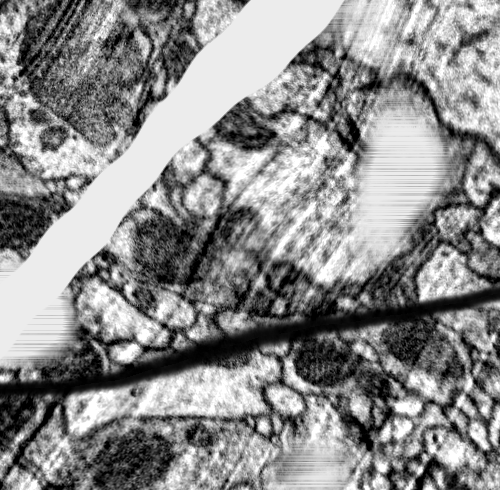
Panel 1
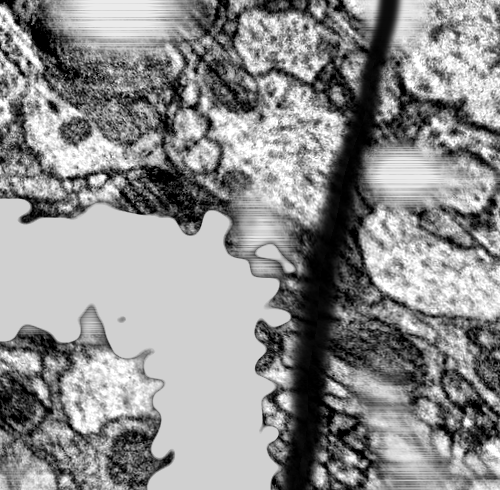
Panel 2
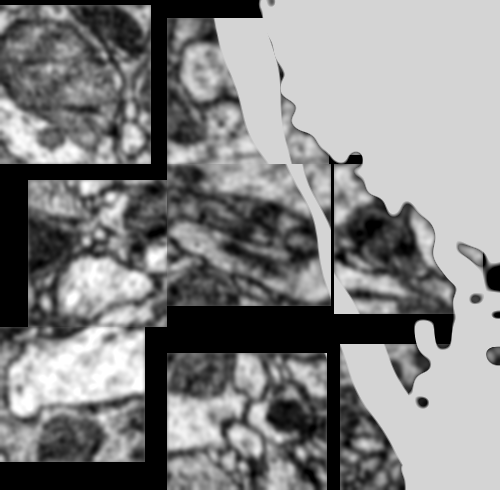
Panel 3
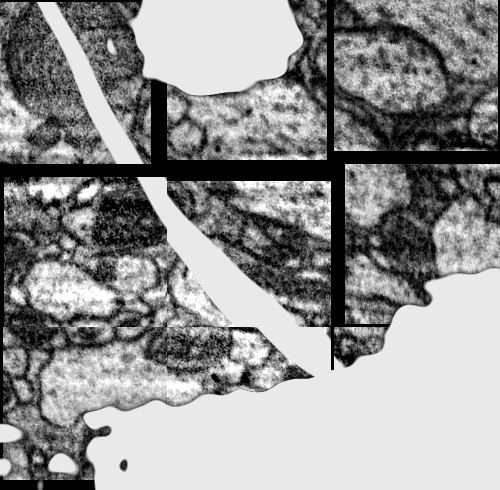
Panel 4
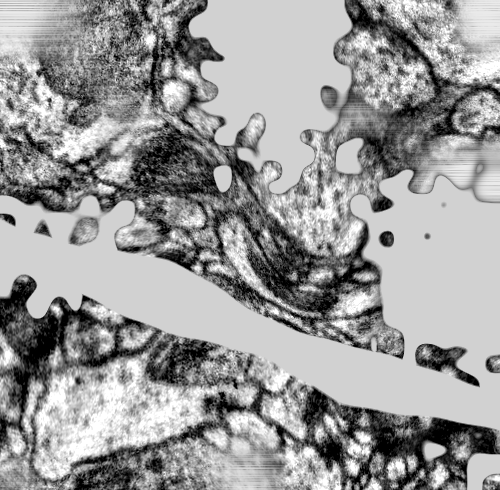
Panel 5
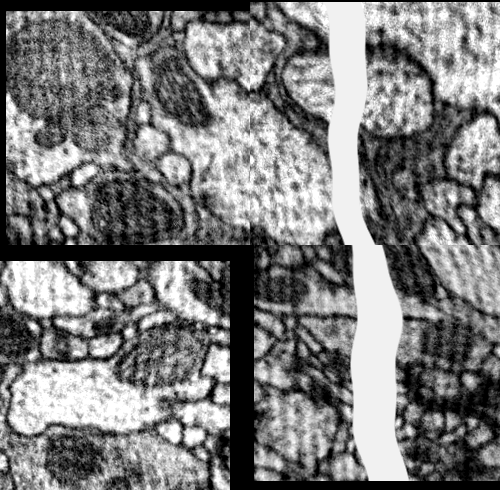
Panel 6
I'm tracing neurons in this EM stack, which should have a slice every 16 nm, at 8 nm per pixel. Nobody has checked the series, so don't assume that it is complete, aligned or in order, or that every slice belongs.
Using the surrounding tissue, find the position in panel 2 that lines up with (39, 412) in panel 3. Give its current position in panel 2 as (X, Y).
(105, 427)

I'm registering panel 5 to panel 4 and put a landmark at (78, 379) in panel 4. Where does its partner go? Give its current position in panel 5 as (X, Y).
(73, 421)

